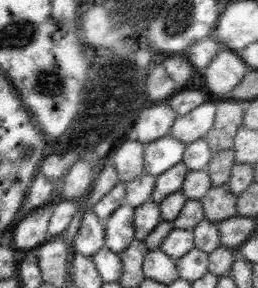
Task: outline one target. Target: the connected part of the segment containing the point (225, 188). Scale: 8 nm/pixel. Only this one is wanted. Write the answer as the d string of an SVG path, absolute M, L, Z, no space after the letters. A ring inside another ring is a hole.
M228 183L211 187L207 194L200 199L204 219L218 223L231 216L236 216L236 195L230 191Z

